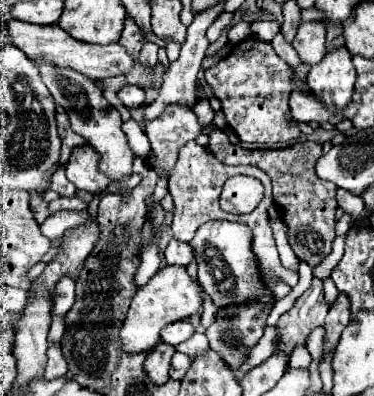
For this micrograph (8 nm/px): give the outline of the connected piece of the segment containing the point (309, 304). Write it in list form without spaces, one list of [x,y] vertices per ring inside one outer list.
[[[313,278],[311,288],[299,296],[295,306],[279,318],[275,324],[277,332],[277,352],[291,356],[293,348],[307,342],[307,336],[313,328],[323,326],[323,320],[329,312],[329,306],[323,300],[323,282]]]

